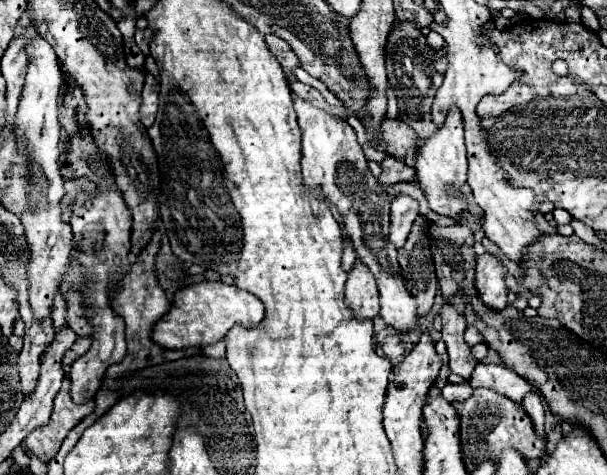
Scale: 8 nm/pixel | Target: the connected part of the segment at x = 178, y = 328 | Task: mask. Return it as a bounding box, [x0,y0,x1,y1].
[151,280,265,350]

